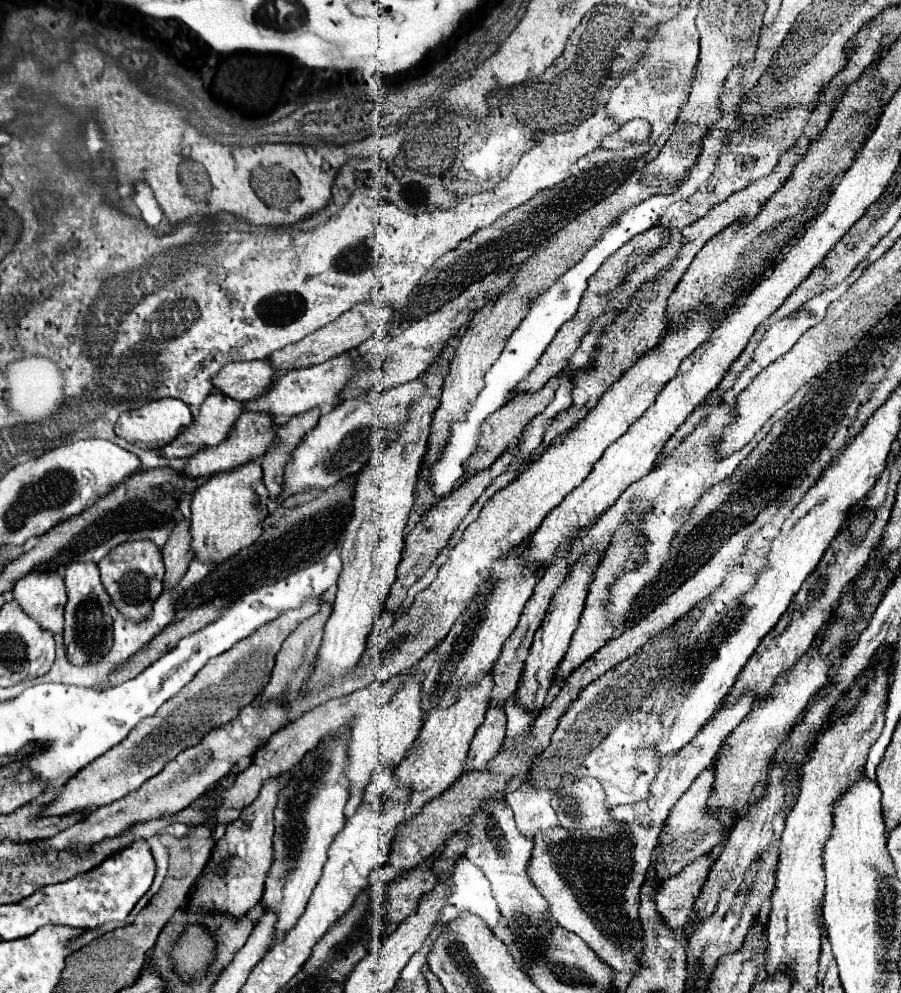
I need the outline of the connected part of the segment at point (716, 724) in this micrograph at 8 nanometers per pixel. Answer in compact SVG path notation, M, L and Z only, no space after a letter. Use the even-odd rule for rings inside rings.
M751 693L741 697L735 705L719 711L681 751L661 759L661 771L651 785L651 795L641 803L611 809L615 821L607 829L567 831L555 827L535 837L529 873L549 901L553 919L563 929L579 935L615 971L635 975L641 969L643 929L639 919L639 891L671 807L691 787L693 779L711 765L727 733L743 721L753 705L755 699Z

